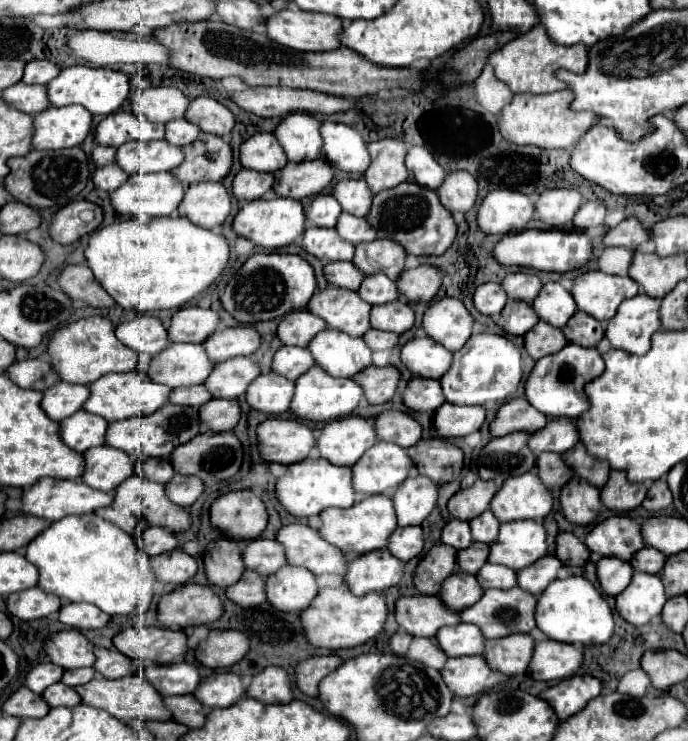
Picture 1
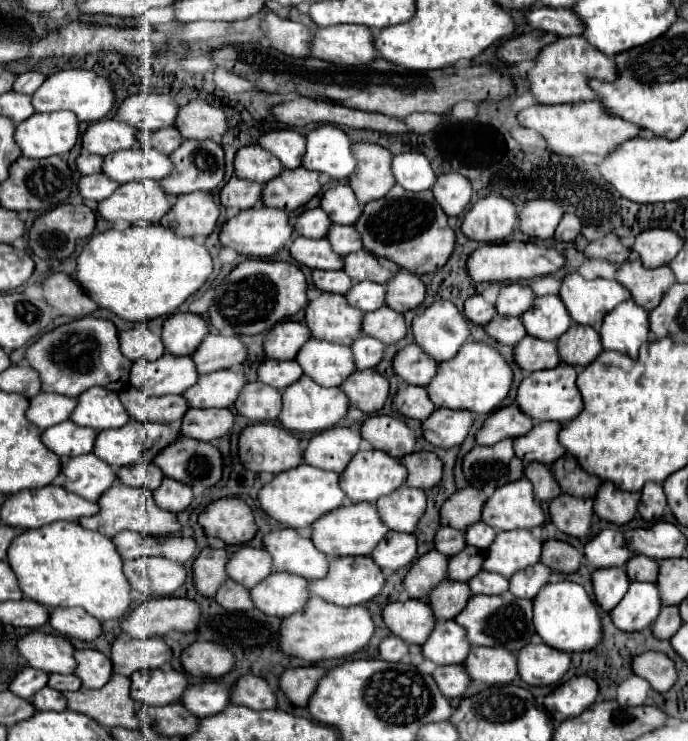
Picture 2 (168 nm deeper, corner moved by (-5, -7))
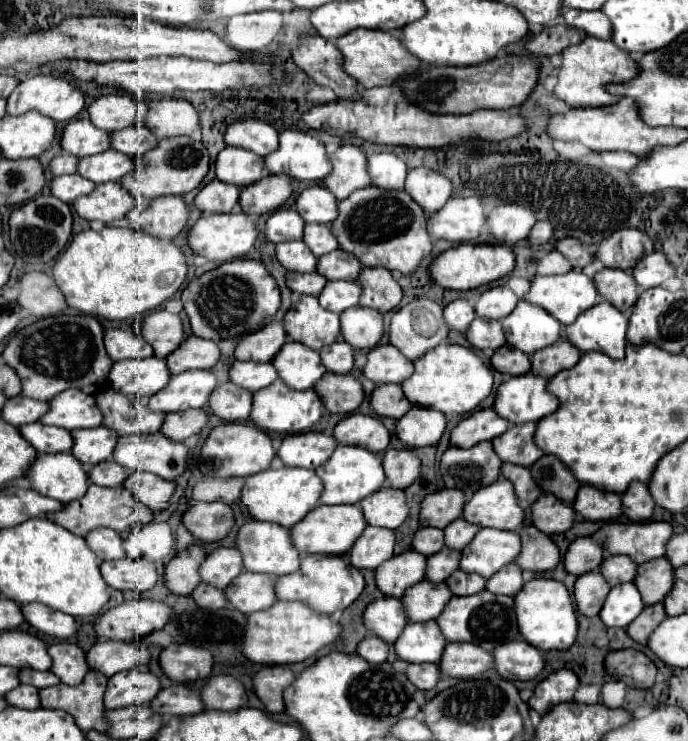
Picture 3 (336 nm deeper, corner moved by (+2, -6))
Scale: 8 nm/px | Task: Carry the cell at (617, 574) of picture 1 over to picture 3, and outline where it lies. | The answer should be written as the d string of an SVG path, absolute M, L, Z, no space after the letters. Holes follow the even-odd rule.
M601 572L581 574L575 582L575 600L579 612L585 616L597 616L609 590L611 584L605 580L605 576L601 576Z

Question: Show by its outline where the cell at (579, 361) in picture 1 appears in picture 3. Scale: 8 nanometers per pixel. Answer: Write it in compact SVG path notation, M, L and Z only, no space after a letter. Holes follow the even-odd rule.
M521 374L505 380L495 398L495 412L511 424L539 422L557 412L561 402L547 390L549 380L537 374Z

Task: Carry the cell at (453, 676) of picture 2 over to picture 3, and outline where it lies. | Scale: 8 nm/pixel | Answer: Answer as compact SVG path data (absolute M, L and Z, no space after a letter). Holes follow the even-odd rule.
M409 664L405 674L421 690L433 690L441 678L439 664Z

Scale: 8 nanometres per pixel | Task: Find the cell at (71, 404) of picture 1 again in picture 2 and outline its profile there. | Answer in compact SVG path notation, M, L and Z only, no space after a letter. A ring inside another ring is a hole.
M38 393L30 399L26 419L36 427L46 429L66 421L68 413L72 413L72 405L76 405L76 399L72 397L60 397L56 393Z

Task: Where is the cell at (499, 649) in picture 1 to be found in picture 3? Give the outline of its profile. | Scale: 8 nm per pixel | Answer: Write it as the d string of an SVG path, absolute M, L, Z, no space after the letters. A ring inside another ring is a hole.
M447 644L439 662L443 676L473 678L493 668L493 654L477 648L477 644Z

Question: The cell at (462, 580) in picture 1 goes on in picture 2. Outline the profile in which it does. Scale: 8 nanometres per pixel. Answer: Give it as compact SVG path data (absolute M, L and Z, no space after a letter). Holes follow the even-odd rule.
M450 579L440 581L440 585L436 585L436 589L432 589L432 593L428 595L428 605L432 607L434 619L436 621L454 619L464 609L470 595L472 593L468 589L468 583Z

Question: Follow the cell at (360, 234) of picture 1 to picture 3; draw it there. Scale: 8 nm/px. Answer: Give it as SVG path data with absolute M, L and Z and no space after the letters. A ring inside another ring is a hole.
M307 224L307 226L305 226L303 242L311 248L311 252L313 252L317 258L339 248L337 238L333 236L331 228L325 226L325 224Z

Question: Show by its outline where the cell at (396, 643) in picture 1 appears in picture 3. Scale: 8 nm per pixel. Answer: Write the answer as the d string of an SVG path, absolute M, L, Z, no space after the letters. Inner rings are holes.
M367 636L357 646L357 654L361 654L369 664L381 664L389 656L389 646L387 646L387 642L383 642L377 636Z

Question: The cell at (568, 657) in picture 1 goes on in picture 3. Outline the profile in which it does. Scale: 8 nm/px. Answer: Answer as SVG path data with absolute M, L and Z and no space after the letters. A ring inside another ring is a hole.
M513 640L493 650L495 670L505 680L533 680L545 668L545 656L541 650L525 640Z

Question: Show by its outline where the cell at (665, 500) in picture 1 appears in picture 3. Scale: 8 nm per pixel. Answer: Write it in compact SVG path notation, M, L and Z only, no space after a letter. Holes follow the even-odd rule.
M635 480L623 494L623 512L633 522L649 520L653 514L653 506L655 506L655 502L653 502L645 482Z

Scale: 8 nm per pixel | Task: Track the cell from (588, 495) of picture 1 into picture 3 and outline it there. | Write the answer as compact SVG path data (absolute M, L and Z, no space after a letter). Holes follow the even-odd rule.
M543 494L533 506L533 524L545 534L559 534L571 530L581 516L573 510L573 506L557 500L553 494Z

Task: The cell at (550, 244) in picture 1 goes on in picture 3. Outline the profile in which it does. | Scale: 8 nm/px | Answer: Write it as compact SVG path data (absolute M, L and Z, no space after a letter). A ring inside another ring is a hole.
M459 244L439 254L431 264L431 278L435 284L449 290L473 290L493 280L505 278L515 268L515 254L507 244Z

